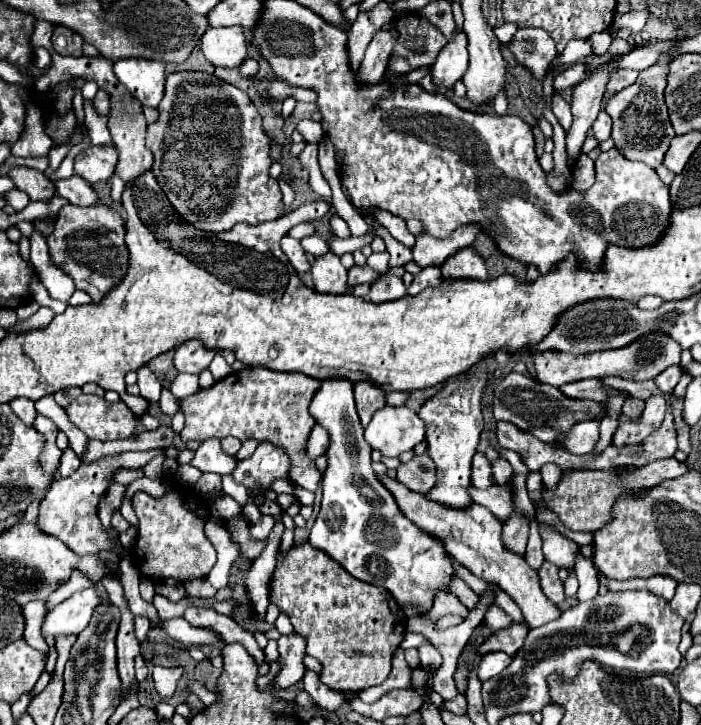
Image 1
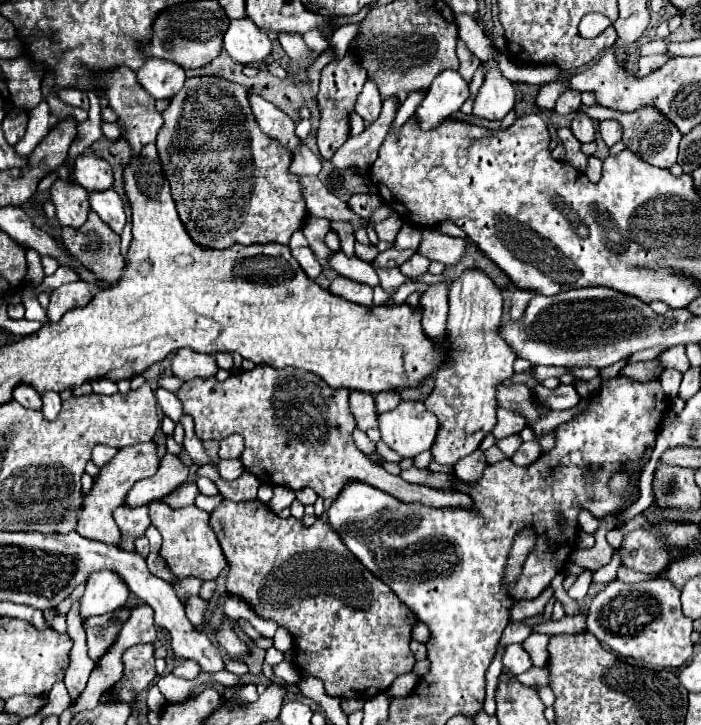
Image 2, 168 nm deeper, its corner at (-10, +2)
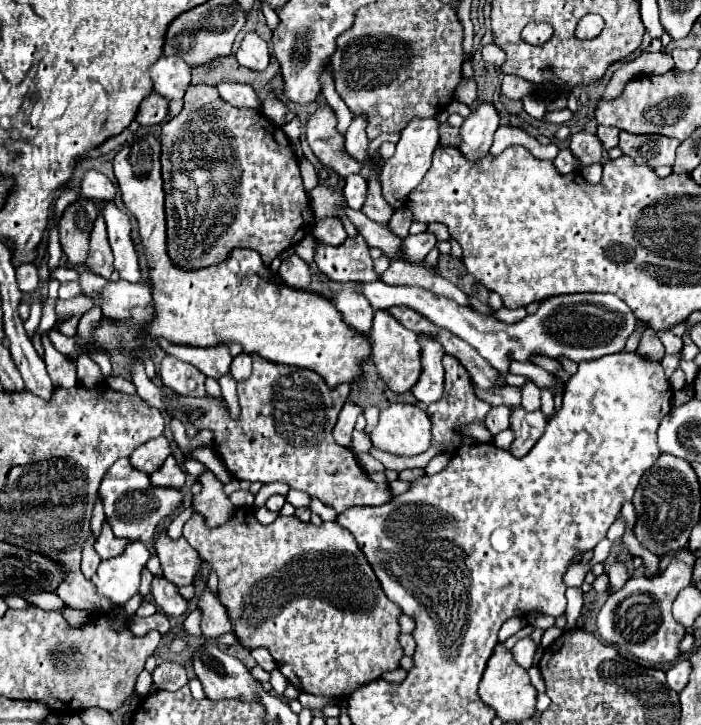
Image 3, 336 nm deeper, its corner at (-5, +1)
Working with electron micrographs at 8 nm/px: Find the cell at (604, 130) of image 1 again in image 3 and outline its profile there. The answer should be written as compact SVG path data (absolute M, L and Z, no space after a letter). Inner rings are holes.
M599 125L597 127L597 137L599 137L599 141L603 143L605 149L617 147L617 143L619 143L619 129L617 127L603 127L603 125Z

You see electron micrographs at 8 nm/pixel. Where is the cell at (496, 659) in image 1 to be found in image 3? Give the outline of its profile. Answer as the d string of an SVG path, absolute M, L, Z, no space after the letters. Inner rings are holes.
M525 637L511 649L511 653L513 653L513 659L517 661L517 665L521 665L523 669L529 669L533 664L535 643L531 641L531 637Z

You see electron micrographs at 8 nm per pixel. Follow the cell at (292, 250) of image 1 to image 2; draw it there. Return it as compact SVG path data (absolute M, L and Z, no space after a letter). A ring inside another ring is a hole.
M306 246L306 248L294 248L292 250L292 256L298 260L298 264L302 266L302 270L314 280L318 274L320 274L320 262L316 260L316 256L314 256L314 252Z

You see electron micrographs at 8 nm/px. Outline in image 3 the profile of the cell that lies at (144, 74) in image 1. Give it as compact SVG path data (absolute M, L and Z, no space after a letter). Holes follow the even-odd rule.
M159 57L151 65L153 91L165 99L181 99L191 83L191 67L181 57Z

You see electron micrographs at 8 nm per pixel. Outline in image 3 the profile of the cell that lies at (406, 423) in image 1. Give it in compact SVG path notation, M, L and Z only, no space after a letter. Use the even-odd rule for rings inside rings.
M391 403L387 409L381 411L379 423L371 431L373 447L377 447L381 451L387 451L387 453L393 453L393 455L403 455L403 457L419 455L419 453L427 451L429 445L431 445L431 425L429 423L431 423L429 417L417 405L411 405L411 403Z

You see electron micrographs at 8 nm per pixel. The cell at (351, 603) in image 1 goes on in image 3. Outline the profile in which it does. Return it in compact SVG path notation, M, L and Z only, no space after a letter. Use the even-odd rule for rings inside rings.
M239 507L229 521L225 521L223 525L217 525L217 527L209 527L203 515L193 513L191 519L183 527L183 537L217 571L219 599L227 609L227 615L233 623L233 631L235 631L239 643L243 647L249 647L249 649L255 649L255 647L269 649L273 659L277 661L277 667L281 669L281 673L299 691L305 691L311 695L321 695L321 697L331 697L331 699L347 699L361 685L371 683L375 679L381 679L381 675L385 671L399 669L399 661L403 657L403 649L399 645L399 633L401 633L399 617L403 611L399 609L399 605L395 605L387 599L387 595L383 593L371 565L365 561L363 553L359 553L359 547L355 545L355 537L351 537L351 533L347 529L343 529L339 523L321 523L317 527L313 523L299 521L297 517L277 517L271 525L261 525L253 515L253 507Z

